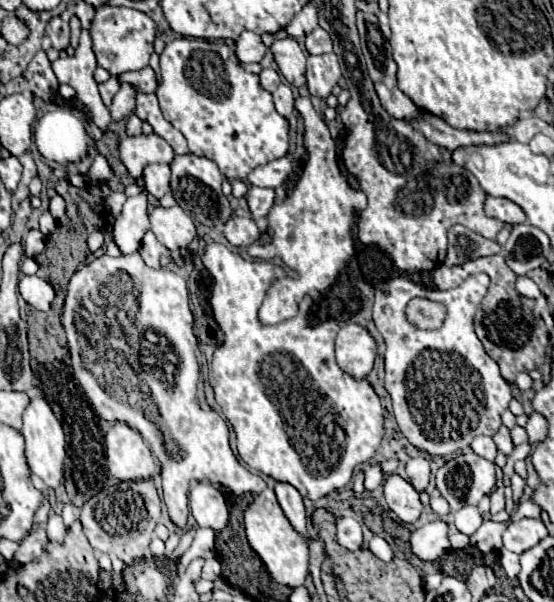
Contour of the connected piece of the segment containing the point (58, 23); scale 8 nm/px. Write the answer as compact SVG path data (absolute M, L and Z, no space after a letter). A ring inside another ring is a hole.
M59 16L51 18L49 24L47 24L47 34L49 34L55 50L65 50L69 46L71 30L69 30L69 24L63 18L59 18Z

